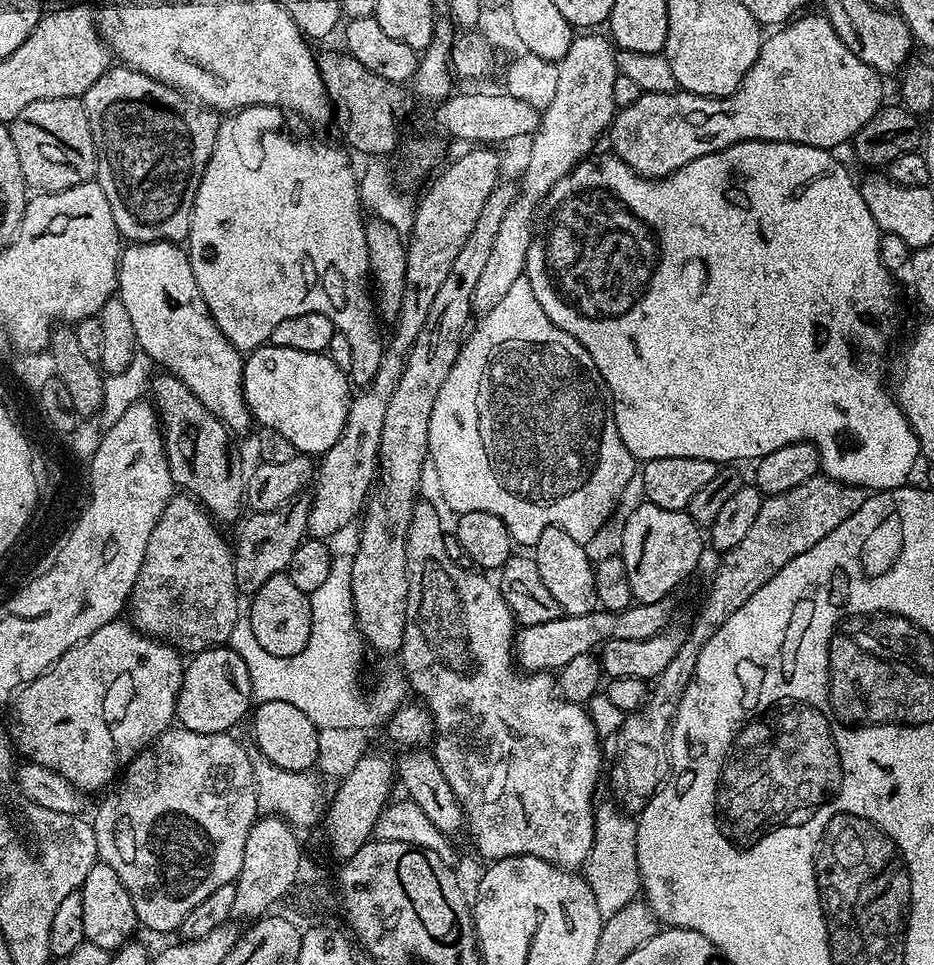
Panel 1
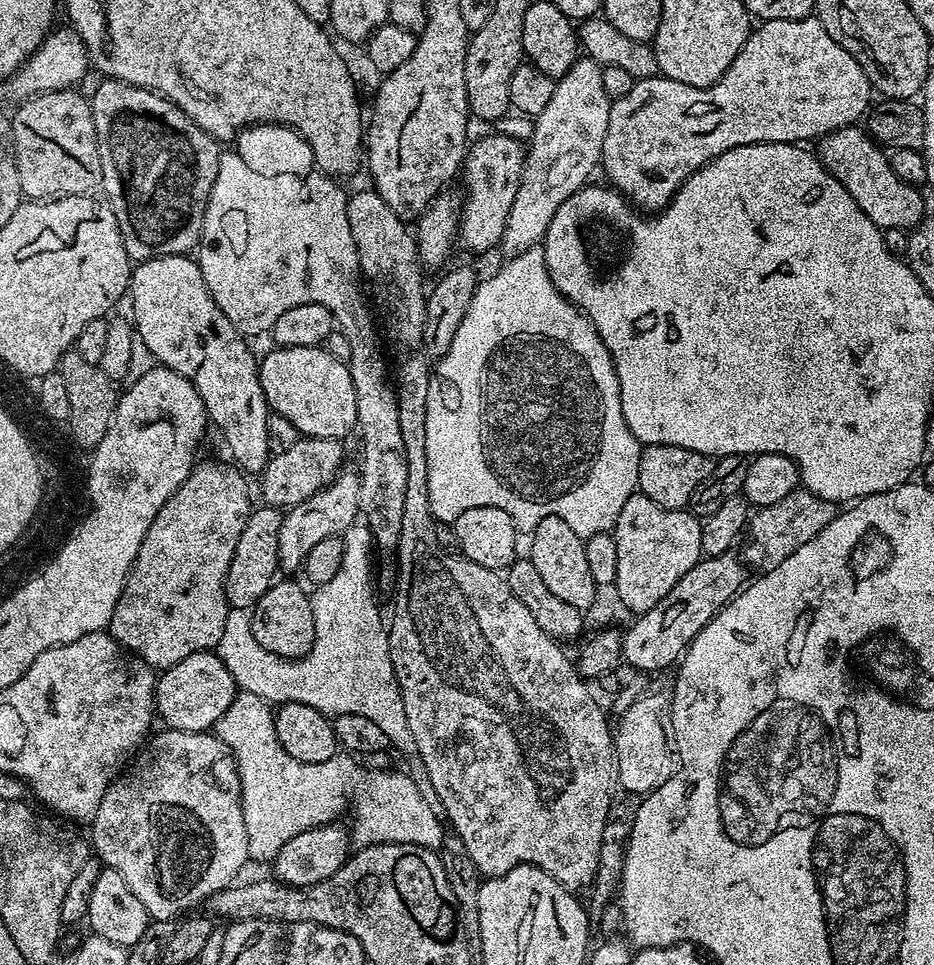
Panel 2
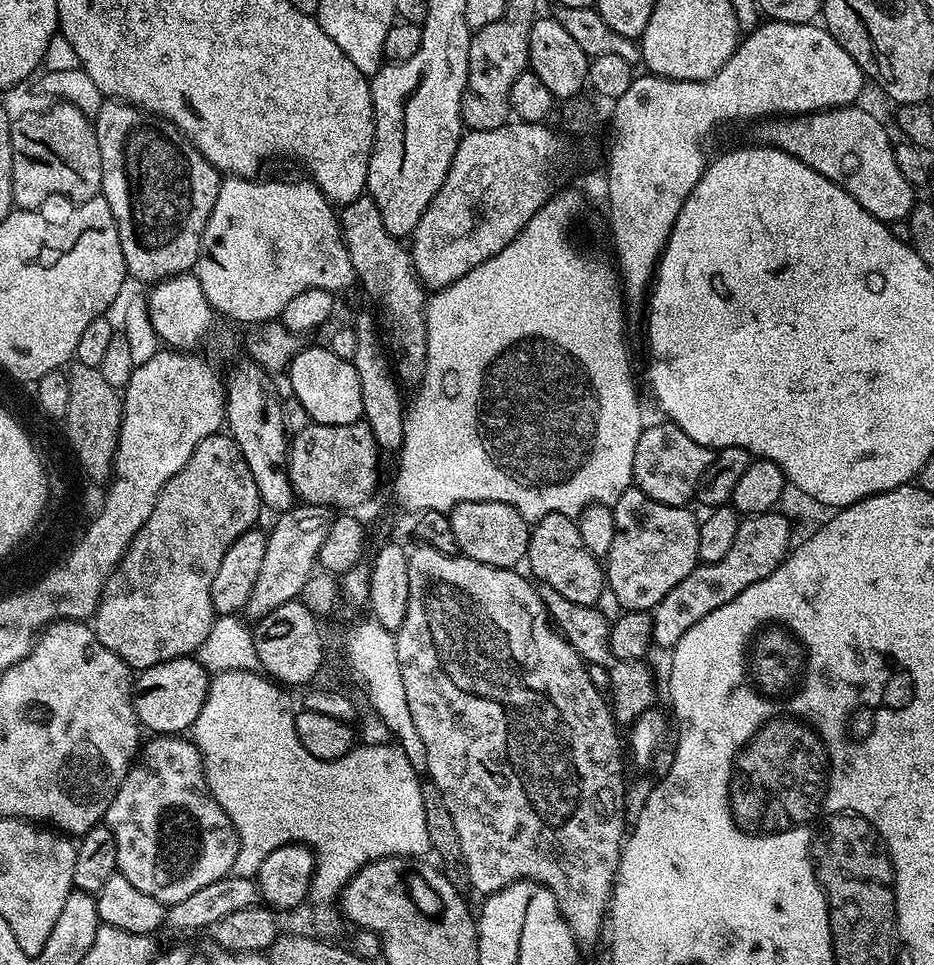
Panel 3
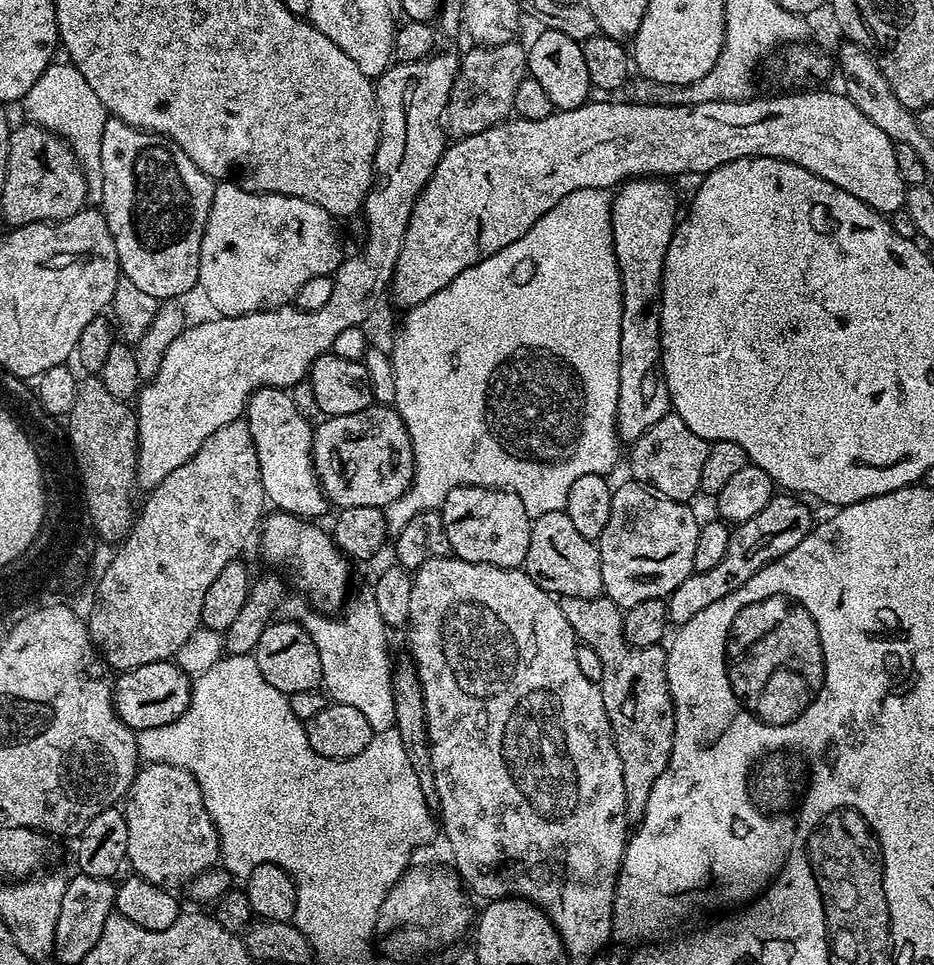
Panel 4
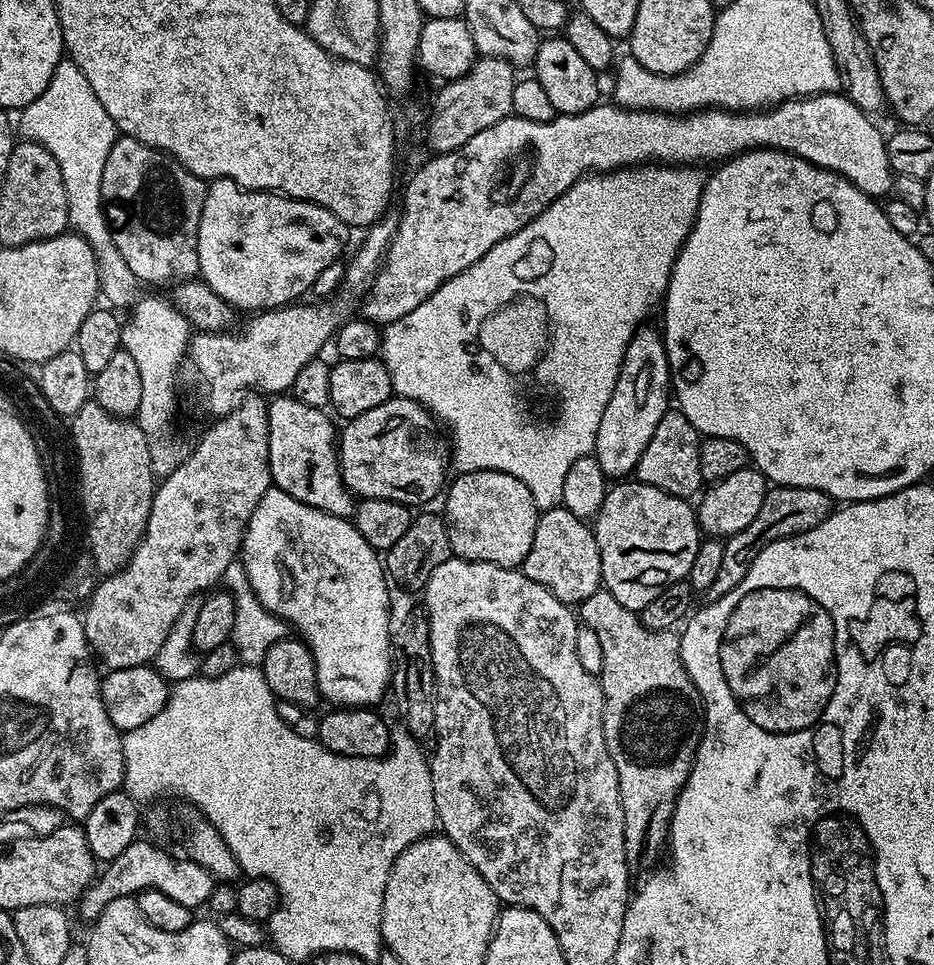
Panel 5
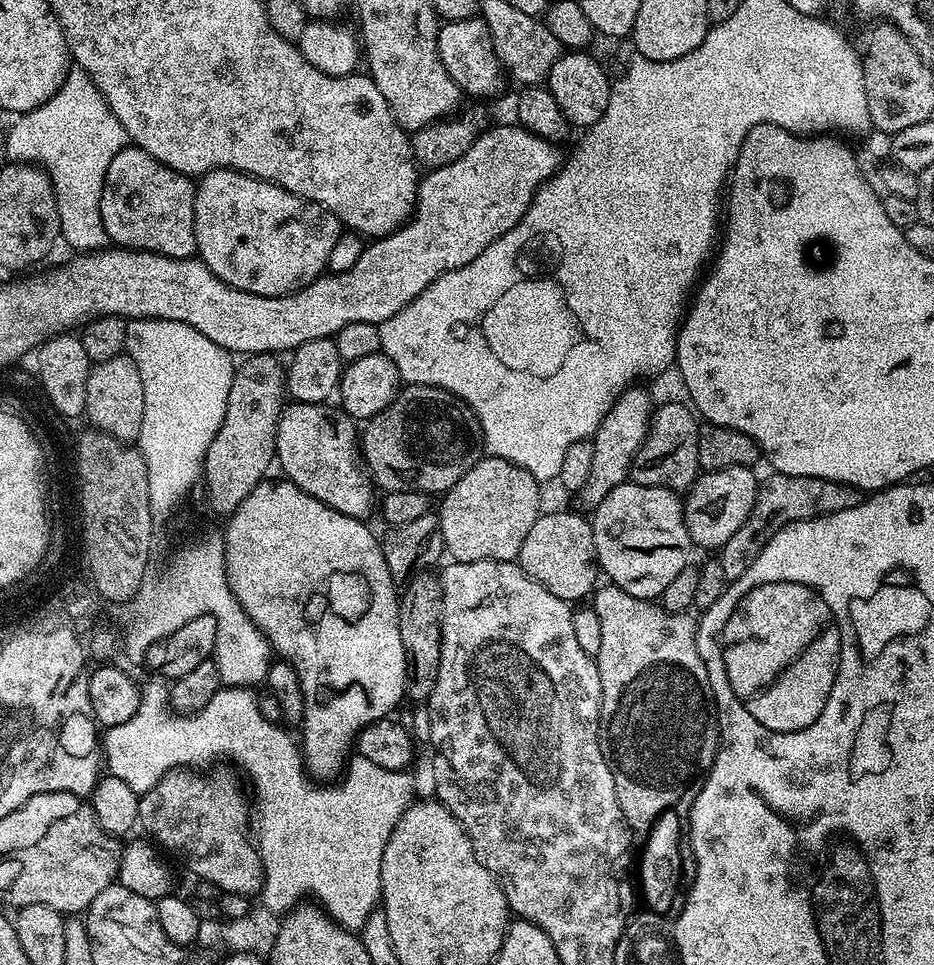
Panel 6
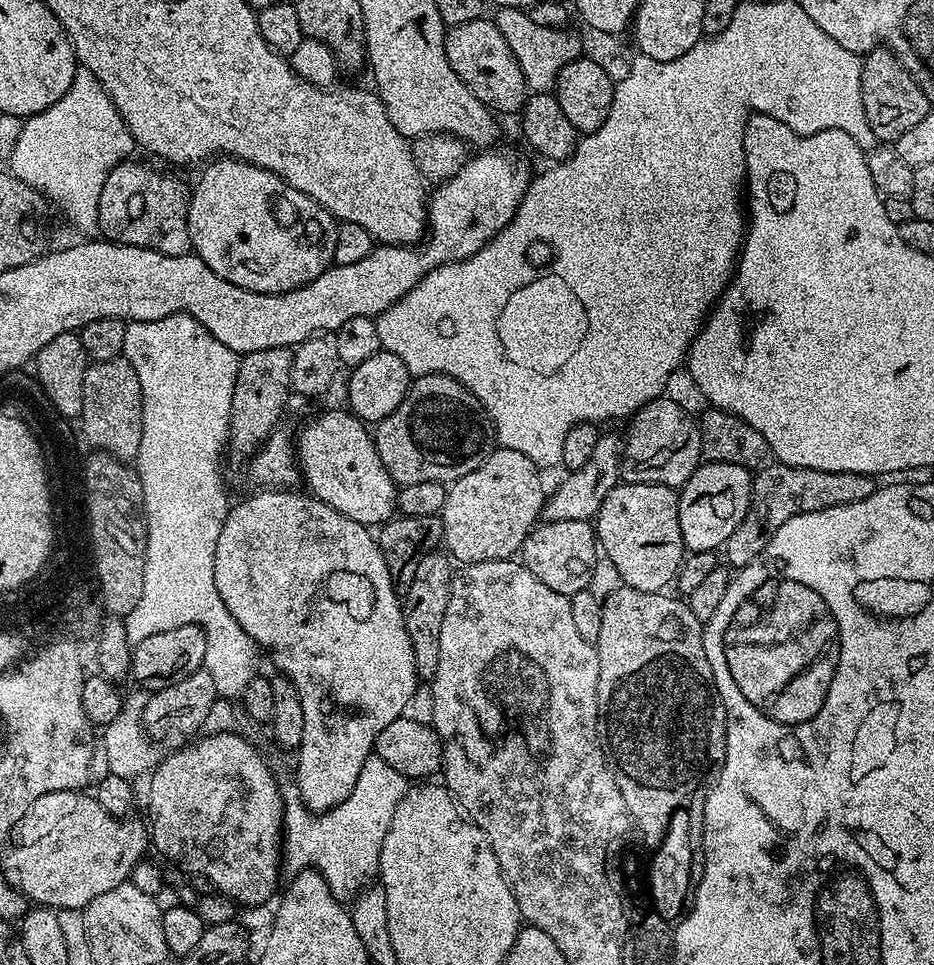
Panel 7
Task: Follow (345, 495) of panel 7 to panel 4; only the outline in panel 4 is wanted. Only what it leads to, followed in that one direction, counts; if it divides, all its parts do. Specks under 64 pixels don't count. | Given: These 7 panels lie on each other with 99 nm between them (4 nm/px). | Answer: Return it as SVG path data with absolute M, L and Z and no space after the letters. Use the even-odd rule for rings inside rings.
M258 388L248 399L246 419L258 450L262 486L267 503L273 509L301 518L320 518L330 509L330 501L316 477L312 462L314 424L298 410L291 395L283 388Z

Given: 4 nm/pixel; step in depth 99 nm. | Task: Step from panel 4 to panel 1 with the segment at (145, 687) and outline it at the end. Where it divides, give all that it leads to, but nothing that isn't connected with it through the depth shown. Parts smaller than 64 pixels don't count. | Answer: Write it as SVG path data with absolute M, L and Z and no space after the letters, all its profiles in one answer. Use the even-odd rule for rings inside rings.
M232 647L205 648L187 661L176 703L179 727L194 730L198 734L228 732L244 715L244 719L249 715L253 704L249 671Z

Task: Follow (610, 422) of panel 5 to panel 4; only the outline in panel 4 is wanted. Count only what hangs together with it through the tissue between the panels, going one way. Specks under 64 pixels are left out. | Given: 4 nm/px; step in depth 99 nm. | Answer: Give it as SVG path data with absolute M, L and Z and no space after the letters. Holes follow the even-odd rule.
M633 178L619 185L612 196L612 245L614 246L618 270L620 271L620 283L624 286L624 294L622 296L622 342L620 343L620 369L618 370L618 378L620 379L620 385L618 386L620 409L616 415L618 436L624 442L642 438L642 434L646 434L646 430L650 430L650 426L654 426L654 422L658 422L658 418L662 418L670 410L664 367L660 361L660 292L664 288L664 263L666 262L666 254L670 250L672 235L676 233L678 212L676 216L676 192L668 184L671 183L664 178Z

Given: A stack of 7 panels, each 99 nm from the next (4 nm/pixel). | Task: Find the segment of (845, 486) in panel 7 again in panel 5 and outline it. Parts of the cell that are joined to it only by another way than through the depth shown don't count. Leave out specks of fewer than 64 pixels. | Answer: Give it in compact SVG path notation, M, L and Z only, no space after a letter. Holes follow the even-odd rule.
M779 486L769 487L768 493L764 495L762 510L746 526L746 530L738 530L738 534L727 537L724 540L724 553L722 554L722 566L718 569L718 575L714 582L710 582L706 596L709 601L722 598L746 578L746 570L758 558L758 554L770 542L781 540L784 536L797 536L800 532L810 530L818 526L828 513L833 511L834 501L831 496L825 494L822 490L810 490L809 488L782 488Z

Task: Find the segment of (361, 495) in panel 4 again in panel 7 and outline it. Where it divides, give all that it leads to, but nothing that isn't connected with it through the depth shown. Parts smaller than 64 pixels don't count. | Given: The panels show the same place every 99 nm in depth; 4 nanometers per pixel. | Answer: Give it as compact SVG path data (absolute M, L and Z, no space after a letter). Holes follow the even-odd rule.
M442 374L415 377L409 383L406 398L402 398L398 410L375 425L374 439L378 458L382 458L382 466L386 466L390 478L398 486L414 482L447 485L470 474L470 470L478 470L478 466L482 466L482 462L486 462L488 455L497 447L496 431L484 403L465 384Z

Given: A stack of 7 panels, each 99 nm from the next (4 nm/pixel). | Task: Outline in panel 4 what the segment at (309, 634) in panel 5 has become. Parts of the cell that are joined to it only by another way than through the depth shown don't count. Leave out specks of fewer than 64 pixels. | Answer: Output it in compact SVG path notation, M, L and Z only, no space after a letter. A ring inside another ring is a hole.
M279 510L271 514L272 517L269 515L263 521L262 531L259 533L265 558L272 564L285 564L292 571L292 580L296 583L295 591L306 596L313 605L322 610L336 610L336 607L339 609L349 595L349 557L340 551L336 541L325 529L323 532L316 525L319 523Z

